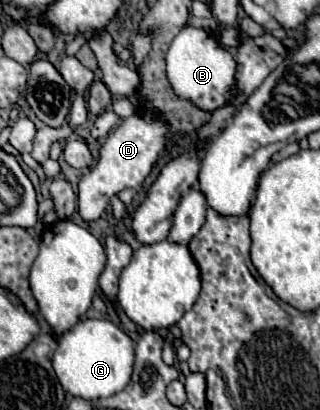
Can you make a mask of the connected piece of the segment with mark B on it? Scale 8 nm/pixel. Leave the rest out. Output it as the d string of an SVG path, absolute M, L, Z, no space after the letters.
M183 27L167 51L167 79L179 97L193 101L203 111L213 111L233 97L235 59L221 47L221 43L203 29Z

